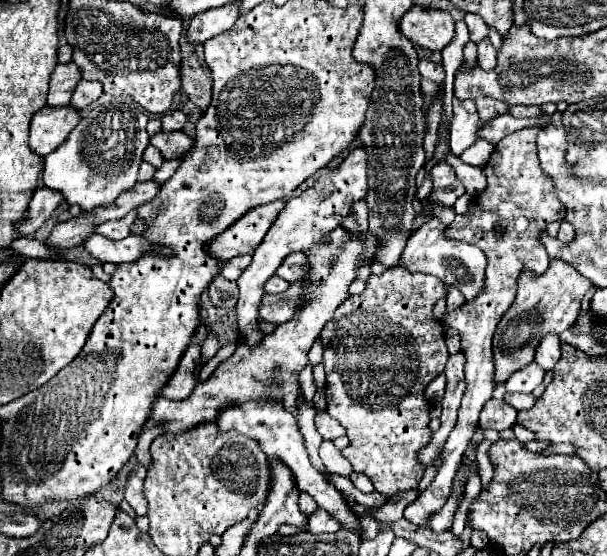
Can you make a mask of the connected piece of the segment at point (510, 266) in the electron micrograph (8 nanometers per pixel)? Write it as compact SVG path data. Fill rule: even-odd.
M525 127L521 131L515 131L507 137L503 137L495 151L491 153L491 161L487 161L485 175L487 175L487 189L473 197L467 213L457 215L455 223L451 223L445 231L449 239L459 239L463 243L471 243L479 247L487 255L487 283L473 301L465 301L459 309L445 313L443 321L457 329L461 333L461 349L465 351L467 363L465 363L465 395L459 407L457 423L445 443L443 449L443 463L437 471L433 483L405 509L405 519L415 525L427 525L427 519L431 513L439 511L443 503L447 501L447 495L451 493L451 481L455 477L455 471L459 467L461 455L465 453L469 439L477 427L479 411L483 409L485 401L493 397L495 389L495 363L493 363L493 351L491 351L491 339L495 333L495 327L507 307L515 299L517 291L517 277L527 267L535 273L543 273L549 267L549 255L543 249L541 233L543 229L553 223L561 221L565 217L563 205L555 199L555 189L551 187L551 179L543 177L543 171L539 167L535 137L541 127Z

